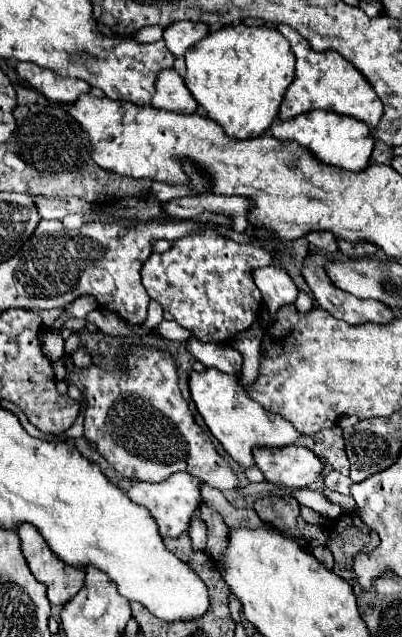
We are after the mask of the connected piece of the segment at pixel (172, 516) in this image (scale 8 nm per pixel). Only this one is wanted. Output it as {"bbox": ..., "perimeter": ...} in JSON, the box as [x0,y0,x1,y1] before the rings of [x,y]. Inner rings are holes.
{"bbox":[127,473,201,537],"perimeter":[[[175,473],[163,483],[133,483],[133,487],[127,491],[129,499],[137,505],[145,505],[151,515],[155,517],[159,525],[161,537],[179,537],[181,533],[187,533],[189,521],[197,507],[201,505],[201,493],[199,493],[201,481],[187,475],[187,473]]]}

